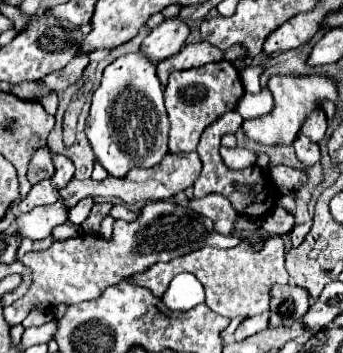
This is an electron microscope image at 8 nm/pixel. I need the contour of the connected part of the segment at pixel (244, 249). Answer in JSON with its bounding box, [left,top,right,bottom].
[132,238,288,318]

